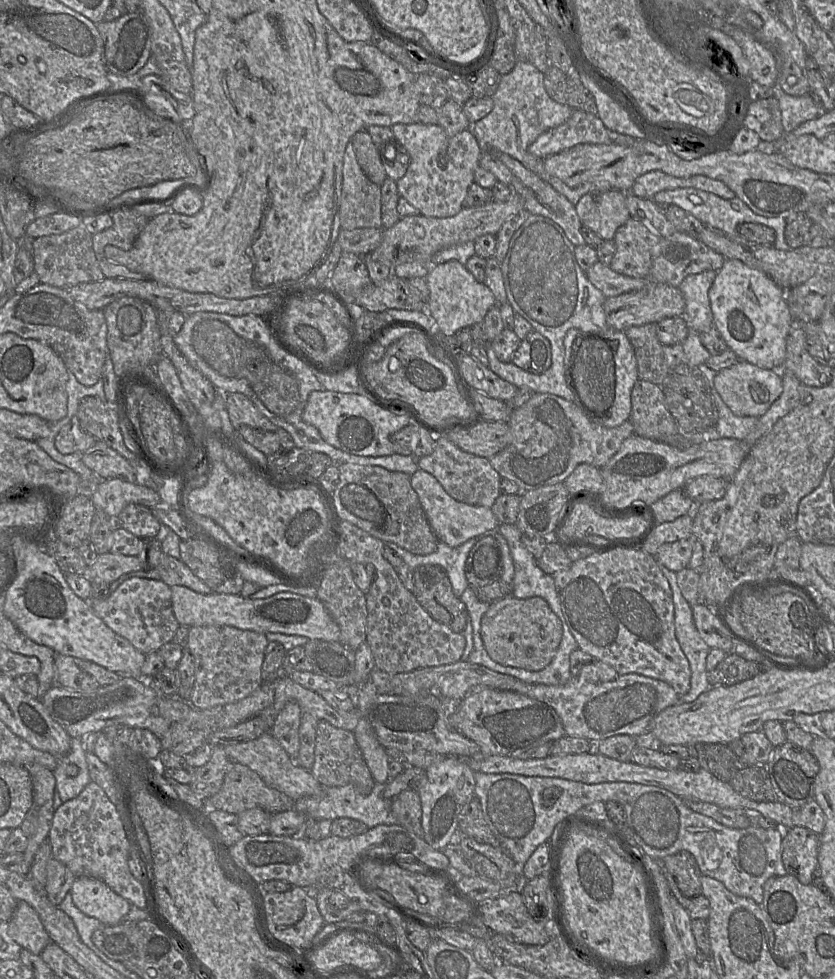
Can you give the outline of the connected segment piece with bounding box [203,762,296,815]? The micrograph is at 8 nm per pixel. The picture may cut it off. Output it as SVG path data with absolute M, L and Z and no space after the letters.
M230 762L227 766L227 771L220 790L204 802L203 808L207 813L214 810L222 810L238 815L252 808L261 808L270 814L285 812L293 809L296 801L286 794L269 787L256 772L247 766Z

